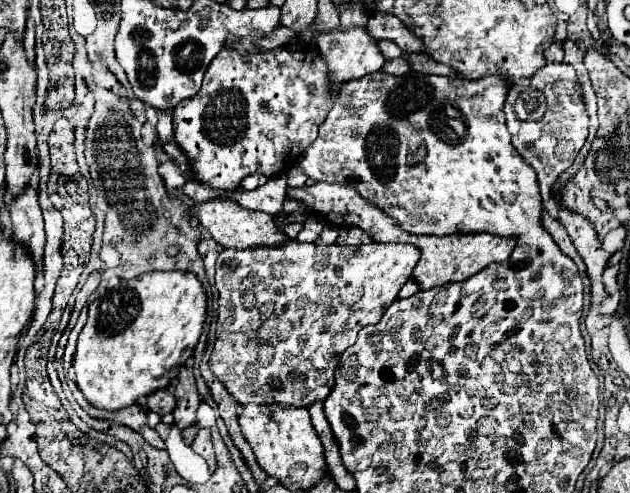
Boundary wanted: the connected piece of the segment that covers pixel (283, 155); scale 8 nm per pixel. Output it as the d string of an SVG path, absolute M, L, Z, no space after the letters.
M300 44L296 50L290 46L280 46L258 54L240 54L238 50L224 46L210 62L200 92L182 100L174 108L172 124L176 140L164 142L164 152L174 160L188 180L200 180L204 182L204 188L210 188L208 184L214 188L236 188L250 174L264 174L268 178L286 174L292 166L296 166L304 150L316 140L318 126L324 122L344 86L346 82L338 84L336 88L330 86L326 58L314 46Z

